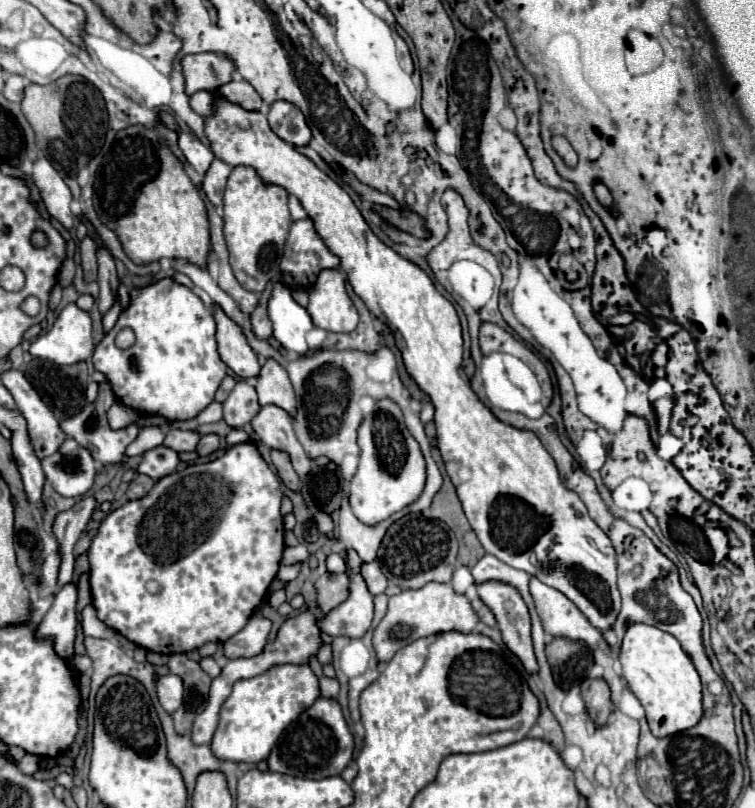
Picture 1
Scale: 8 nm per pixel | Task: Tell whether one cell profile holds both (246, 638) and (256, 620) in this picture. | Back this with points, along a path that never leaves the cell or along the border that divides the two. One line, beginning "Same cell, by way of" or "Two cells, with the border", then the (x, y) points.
Same cell, by way of (253, 629)

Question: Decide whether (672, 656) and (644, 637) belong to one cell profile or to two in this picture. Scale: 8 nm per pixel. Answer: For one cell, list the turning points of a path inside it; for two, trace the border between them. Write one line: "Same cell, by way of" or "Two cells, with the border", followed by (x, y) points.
Same cell, by way of (668, 656)

